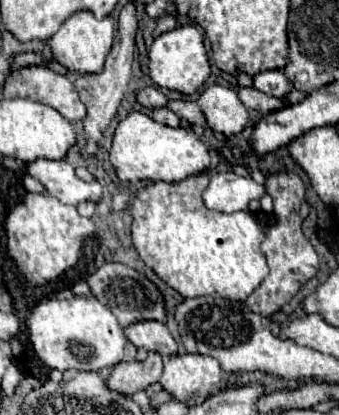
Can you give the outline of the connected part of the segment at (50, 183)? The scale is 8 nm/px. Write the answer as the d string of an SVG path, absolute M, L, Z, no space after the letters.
M36 159L26 163L28 175L40 181L46 191L68 205L78 205L80 201L92 199L100 201L102 185L98 181L86 183L76 177L74 167L66 161L50 161L50 159Z

